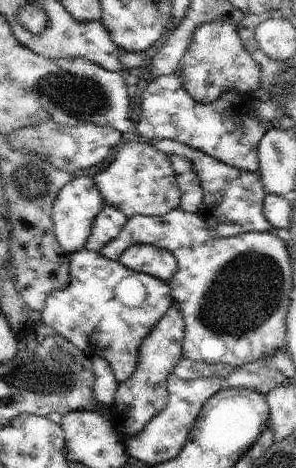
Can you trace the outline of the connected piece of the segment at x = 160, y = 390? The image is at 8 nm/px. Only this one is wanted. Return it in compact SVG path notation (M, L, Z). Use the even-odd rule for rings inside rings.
M177 303L171 304L167 313L157 322L151 333L143 339L139 350L137 369L127 381L121 382L115 392L115 399L109 407L111 425L119 439L125 440L137 435L167 405L167 375L171 375L177 363L183 359L185 319Z

